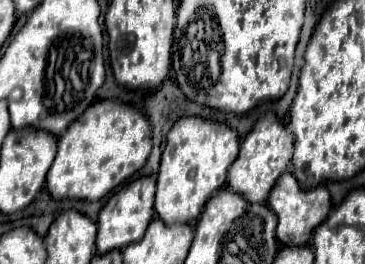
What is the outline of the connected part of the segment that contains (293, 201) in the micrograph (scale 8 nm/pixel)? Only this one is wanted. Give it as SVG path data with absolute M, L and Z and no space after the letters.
M292 173L282 175L278 183L274 183L274 191L270 191L268 205L278 217L278 227L276 227L276 237L284 245L306 245L310 241L312 229L316 229L322 219L330 213L330 193L324 185L318 185L316 189L302 189L300 183L294 179Z

